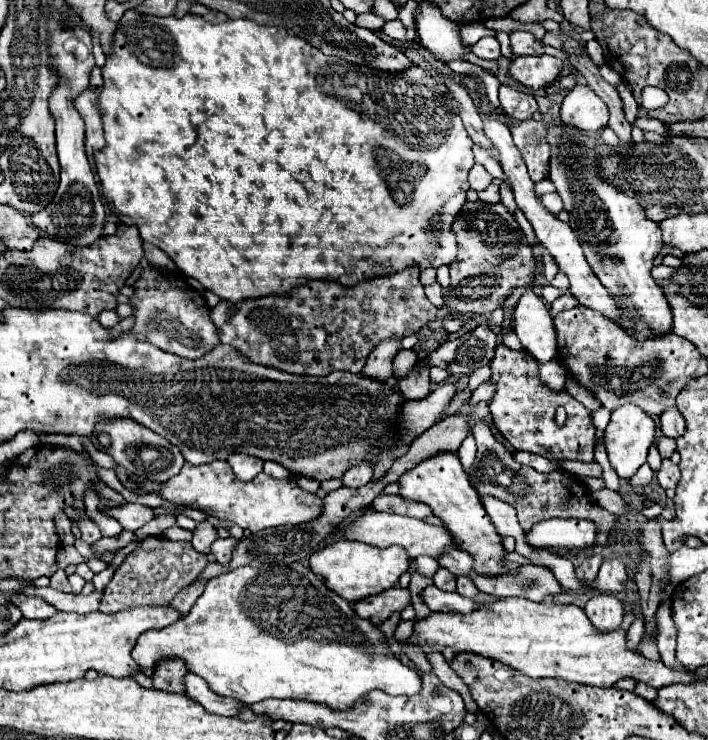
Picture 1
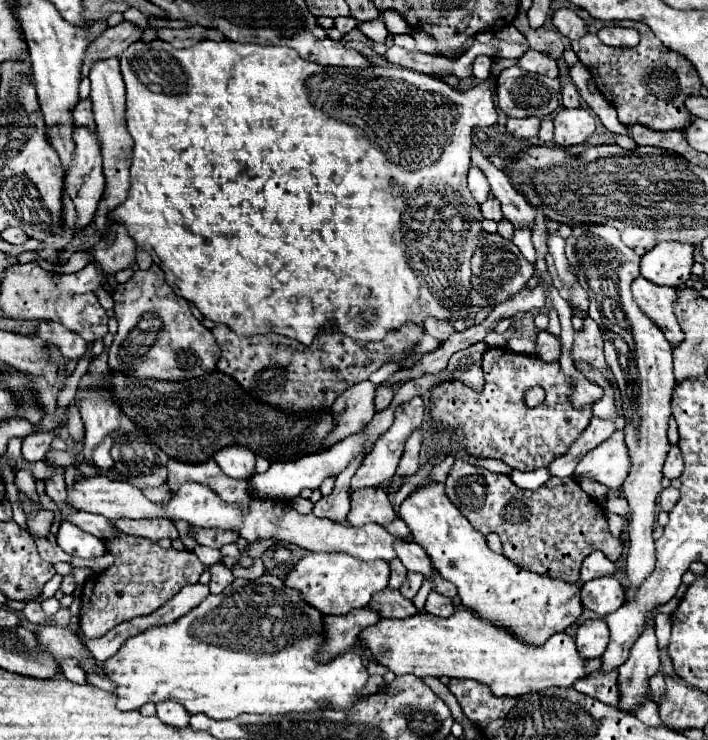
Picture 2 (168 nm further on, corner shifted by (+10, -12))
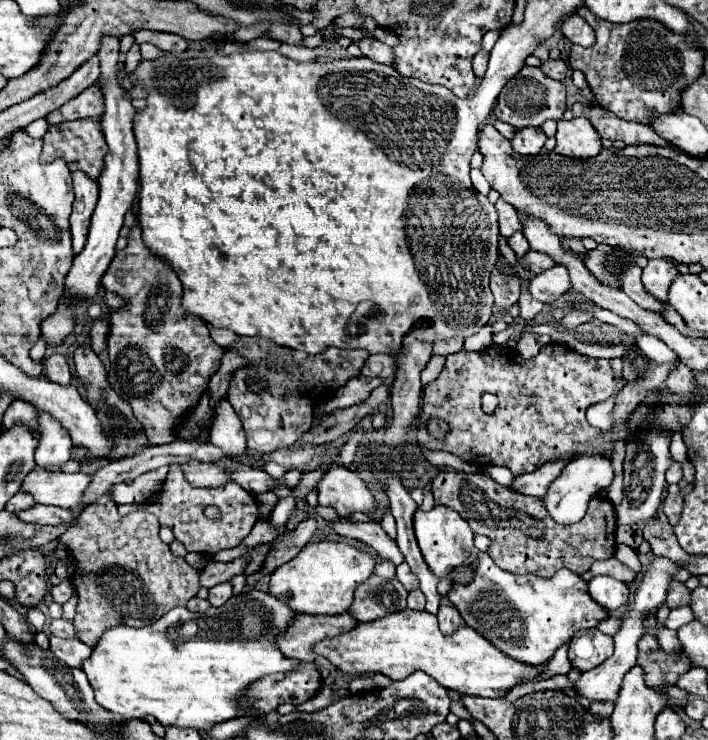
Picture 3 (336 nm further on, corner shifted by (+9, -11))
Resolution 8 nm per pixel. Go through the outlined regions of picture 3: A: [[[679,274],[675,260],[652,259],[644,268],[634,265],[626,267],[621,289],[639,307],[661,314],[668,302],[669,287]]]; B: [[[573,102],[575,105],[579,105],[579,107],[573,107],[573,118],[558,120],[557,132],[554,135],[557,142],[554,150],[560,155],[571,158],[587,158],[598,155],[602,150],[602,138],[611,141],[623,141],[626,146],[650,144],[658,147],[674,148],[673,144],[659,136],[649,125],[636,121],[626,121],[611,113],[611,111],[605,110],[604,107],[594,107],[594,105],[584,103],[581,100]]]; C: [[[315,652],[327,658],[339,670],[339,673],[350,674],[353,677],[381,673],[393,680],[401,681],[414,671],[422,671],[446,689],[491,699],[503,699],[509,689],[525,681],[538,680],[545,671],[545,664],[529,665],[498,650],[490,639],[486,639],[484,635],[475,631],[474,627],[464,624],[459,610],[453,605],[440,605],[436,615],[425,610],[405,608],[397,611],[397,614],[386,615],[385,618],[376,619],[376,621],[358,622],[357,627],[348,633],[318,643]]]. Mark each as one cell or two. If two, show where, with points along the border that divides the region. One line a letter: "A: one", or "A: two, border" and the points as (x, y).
A: two, border (642, 268), (642, 285), (651, 294), (666, 302)
B: two, border (574, 116), (583, 115), (602, 137)
C: two, border (436, 615), (438, 628), (443, 633), (452, 632), (463, 624)

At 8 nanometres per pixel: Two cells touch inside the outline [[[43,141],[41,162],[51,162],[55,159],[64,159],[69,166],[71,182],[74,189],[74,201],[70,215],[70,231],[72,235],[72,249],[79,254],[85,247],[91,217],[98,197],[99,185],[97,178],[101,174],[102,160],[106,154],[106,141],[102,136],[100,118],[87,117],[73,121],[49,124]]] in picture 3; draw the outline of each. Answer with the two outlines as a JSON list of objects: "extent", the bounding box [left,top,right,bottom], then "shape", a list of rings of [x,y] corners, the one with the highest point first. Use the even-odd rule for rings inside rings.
[{"extent":[41,117,106,180],"shape":[[[87,117],[73,121],[49,124],[43,141],[41,162],[51,162],[55,159],[64,159],[70,172],[81,170],[88,172],[93,180],[97,180],[102,170],[102,160],[106,154],[106,141],[102,136],[100,118]]]},{"extent":[70,170,99,254],"shape":[[[76,170],[70,172],[70,176],[74,189],[70,215],[72,249],[75,254],[79,254],[87,242],[91,217],[99,197],[99,185],[88,172]]]}]

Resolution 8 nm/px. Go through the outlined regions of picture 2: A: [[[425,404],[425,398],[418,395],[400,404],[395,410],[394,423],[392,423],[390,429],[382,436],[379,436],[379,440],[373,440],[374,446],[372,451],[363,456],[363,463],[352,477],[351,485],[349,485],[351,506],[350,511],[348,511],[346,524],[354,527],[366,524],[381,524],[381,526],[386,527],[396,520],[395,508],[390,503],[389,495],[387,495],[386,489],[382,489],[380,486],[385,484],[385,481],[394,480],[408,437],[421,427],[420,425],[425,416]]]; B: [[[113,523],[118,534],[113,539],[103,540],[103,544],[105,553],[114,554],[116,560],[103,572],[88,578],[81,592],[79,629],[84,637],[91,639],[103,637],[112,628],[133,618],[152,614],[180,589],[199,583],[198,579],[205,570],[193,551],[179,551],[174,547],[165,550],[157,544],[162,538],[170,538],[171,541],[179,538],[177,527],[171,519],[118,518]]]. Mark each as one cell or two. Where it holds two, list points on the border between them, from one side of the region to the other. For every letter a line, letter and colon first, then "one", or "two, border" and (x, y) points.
A: two, border (379, 486), (365, 486), (350, 490)
B: two, border (118, 533), (125, 532), (140, 535), (157, 542)

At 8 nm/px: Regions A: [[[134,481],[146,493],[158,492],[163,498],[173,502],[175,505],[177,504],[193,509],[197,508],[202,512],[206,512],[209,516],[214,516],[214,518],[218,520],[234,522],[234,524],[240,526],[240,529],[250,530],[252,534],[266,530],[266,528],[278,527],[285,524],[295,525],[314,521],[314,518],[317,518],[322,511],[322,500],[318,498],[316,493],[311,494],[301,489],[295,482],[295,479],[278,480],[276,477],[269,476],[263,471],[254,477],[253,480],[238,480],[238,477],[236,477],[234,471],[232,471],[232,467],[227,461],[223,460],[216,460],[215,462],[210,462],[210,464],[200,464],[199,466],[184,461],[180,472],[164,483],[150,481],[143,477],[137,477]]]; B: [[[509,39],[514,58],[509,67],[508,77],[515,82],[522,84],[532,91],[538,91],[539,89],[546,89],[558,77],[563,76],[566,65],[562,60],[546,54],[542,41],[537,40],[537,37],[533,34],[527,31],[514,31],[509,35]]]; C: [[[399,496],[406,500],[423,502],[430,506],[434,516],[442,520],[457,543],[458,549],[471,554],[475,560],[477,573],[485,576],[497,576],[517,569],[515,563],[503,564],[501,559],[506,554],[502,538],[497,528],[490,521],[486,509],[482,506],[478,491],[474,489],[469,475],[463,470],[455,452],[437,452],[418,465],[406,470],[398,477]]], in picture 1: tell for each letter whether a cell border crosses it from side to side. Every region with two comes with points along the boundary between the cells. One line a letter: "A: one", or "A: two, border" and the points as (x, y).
A: one
B: two, border (545, 53), (538, 55), (521, 54), (514, 57)
C: one

